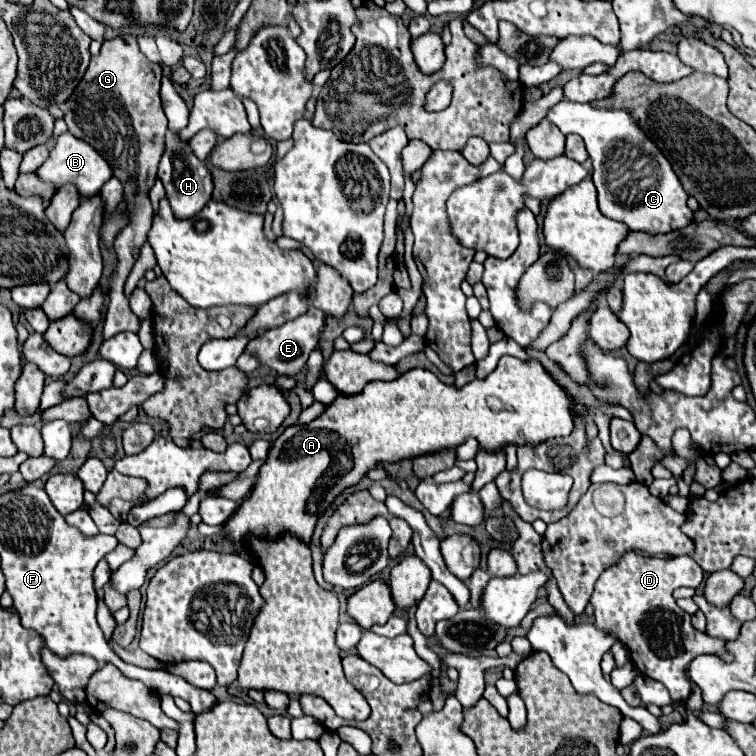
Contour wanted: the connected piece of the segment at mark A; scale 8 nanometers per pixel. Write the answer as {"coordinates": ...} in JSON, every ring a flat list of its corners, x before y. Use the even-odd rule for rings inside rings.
{"coordinates":[[503,356,497,368,483,380,473,380,461,388,443,384,427,368,411,368,391,382,371,382,359,394,339,394,331,406,309,424,293,424,273,440,267,460,263,462,257,480,239,504,239,510,223,524,223,538,231,544,241,544,249,534,275,540,281,534,295,534,301,542,311,544,313,530,319,516,335,502,335,498,349,486,361,482,367,472,379,464,395,464,405,458,417,458,449,448,461,446,465,440,475,438,481,450,499,452,507,446,537,446,549,438,569,436,573,420,581,416,575,412,575,398,555,382,555,378,535,358,519,360]]}

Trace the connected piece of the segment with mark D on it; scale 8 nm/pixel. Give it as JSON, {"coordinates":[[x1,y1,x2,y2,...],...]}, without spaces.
{"coordinates":[[633,552,623,556,623,560,607,568,591,596,595,608,595,626,603,628,605,634,615,636,621,644,629,648,635,668,649,676,669,690,673,700,685,702,691,694,691,684,685,678,689,662,699,654,719,654,725,660,731,660,725,654,725,640,711,638,703,632,697,632,691,624,687,612,683,612,675,600,673,590,679,586,699,586,703,580,701,566,691,556,671,556,671,558,641,558]]}

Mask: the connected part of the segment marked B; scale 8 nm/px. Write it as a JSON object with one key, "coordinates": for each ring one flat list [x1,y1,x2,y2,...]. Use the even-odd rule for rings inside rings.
{"coordinates":[[65,132,57,138,55,146,49,152,49,158,37,170,37,176,41,182,49,182,55,188,61,188,65,184,73,184,73,186,77,186,81,200,87,200,87,198,99,194,101,186,113,176,113,172,111,172,109,164,95,152,95,148,91,148,87,142,75,138,71,132]]}

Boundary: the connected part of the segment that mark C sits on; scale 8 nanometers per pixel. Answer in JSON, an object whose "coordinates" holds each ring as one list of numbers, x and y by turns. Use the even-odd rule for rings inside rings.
{"coordinates":[[569,100,557,102,545,116,549,122,559,126,563,134,579,134,585,144,587,152,593,162,593,182,599,192,599,210,603,216,627,224,631,230,637,232,649,232,649,234,665,234,673,232,679,228,685,228,693,212,687,206,687,192,683,190,679,178,675,176,669,160,657,150,657,146,651,140,643,140,643,132,639,126,631,120,629,112,625,110,603,110,603,108,593,108,589,104,577,104]]}

